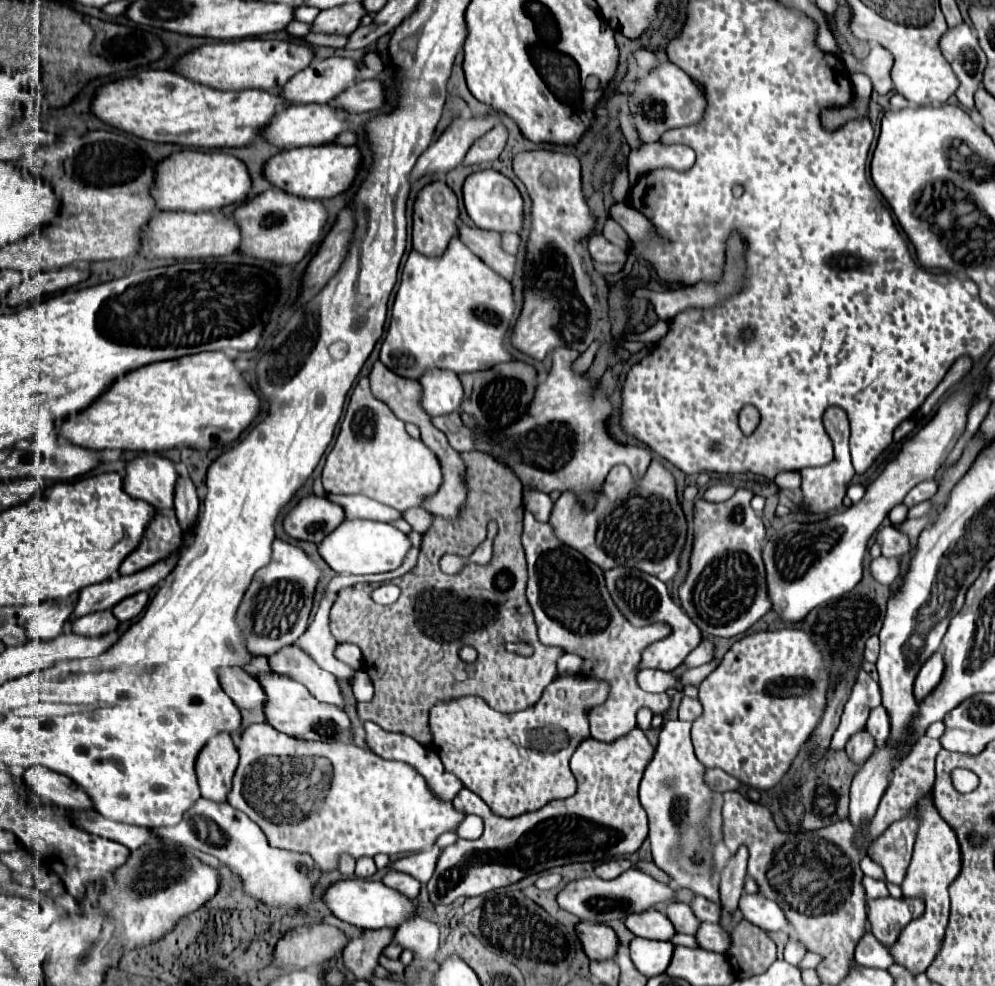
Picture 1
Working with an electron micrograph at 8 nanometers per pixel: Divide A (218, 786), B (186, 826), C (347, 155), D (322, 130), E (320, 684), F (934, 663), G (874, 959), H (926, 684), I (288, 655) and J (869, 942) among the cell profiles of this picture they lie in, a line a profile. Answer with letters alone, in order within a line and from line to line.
A
B
C
D
E I
F H
G J

